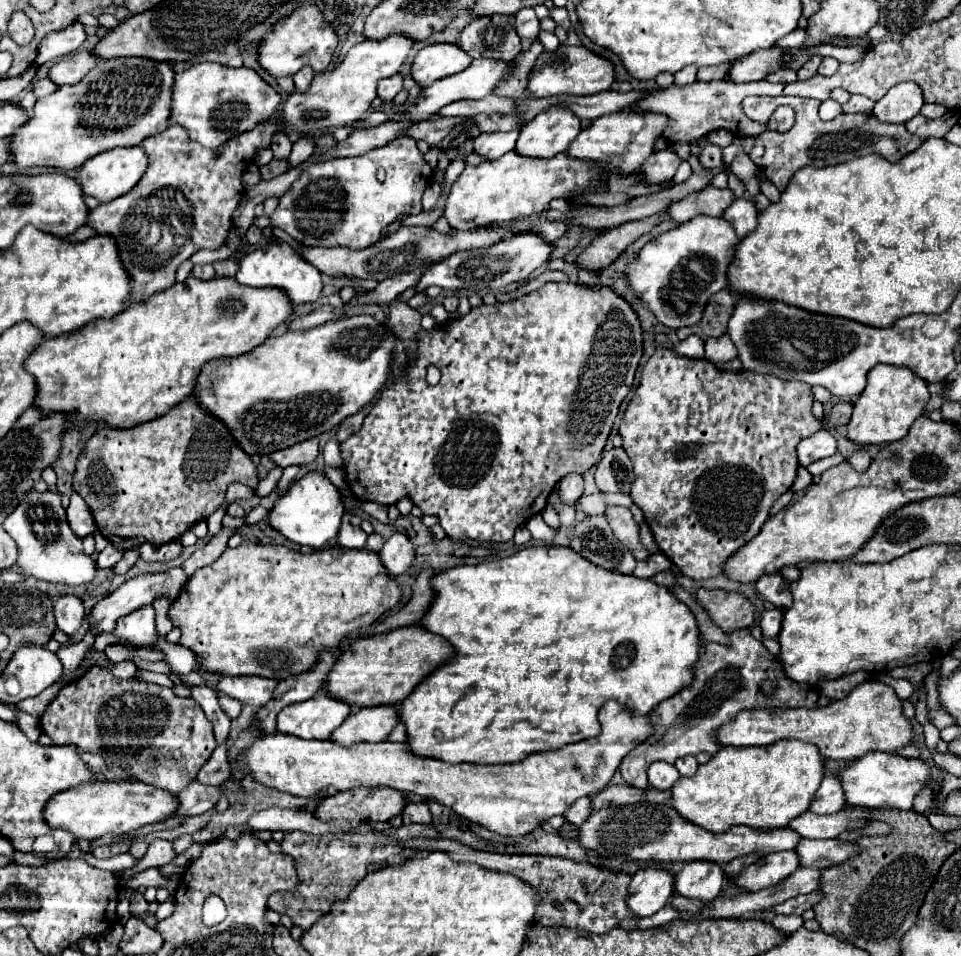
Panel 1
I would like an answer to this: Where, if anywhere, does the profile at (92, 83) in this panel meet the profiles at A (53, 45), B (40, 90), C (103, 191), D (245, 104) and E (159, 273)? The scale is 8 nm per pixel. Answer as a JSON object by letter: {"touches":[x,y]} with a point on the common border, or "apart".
{"A":"apart","B":{"touches":[49,94]},"C":{"touches":[109,149]},"D":{"touches":[171,98]},"E":{"touches":[156,133]}}

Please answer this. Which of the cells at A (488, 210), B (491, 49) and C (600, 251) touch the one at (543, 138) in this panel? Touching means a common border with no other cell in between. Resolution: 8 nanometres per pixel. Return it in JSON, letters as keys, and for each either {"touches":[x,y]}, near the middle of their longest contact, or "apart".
{"A":{"touches":[537,157]},"B":"apart","C":"apart"}

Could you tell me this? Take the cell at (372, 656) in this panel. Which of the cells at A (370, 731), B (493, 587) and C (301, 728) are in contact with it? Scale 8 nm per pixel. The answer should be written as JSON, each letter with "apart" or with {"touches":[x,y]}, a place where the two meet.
{"A":{"touches":[375,705]},"B":{"touches":[438,665]},"C":{"touches":[339,699]}}

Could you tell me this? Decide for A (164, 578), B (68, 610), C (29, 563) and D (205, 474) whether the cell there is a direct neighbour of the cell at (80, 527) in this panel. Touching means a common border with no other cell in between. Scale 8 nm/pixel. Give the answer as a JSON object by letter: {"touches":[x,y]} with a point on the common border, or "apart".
{"A":"apart","B":"apart","C":{"touches":[70,527]},"D":{"touches":[87,507]}}

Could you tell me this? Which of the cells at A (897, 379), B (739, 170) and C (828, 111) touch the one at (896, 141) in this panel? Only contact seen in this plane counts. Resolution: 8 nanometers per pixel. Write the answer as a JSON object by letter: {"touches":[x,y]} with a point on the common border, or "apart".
{"A":"apart","B":{"touches":[753,161]},"C":{"touches":[829,120]}}

